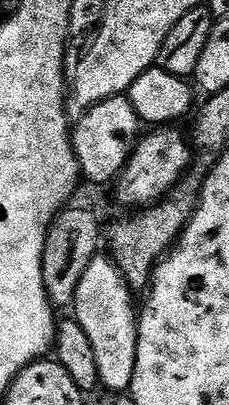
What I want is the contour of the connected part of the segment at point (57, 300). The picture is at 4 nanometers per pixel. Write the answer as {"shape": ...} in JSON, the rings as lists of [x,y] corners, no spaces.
{"shape":[[[64,207],[55,217],[47,232],[43,251],[45,290],[52,305],[59,310],[62,310],[66,304],[67,307],[74,305],[81,274],[85,274],[85,266],[89,266],[89,262],[93,262],[93,258],[100,251],[98,218],[83,208],[71,207]]]}

